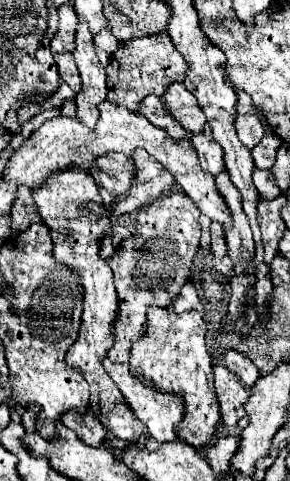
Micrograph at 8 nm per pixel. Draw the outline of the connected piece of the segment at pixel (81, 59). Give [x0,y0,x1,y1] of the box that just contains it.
[72,20,108,128]

